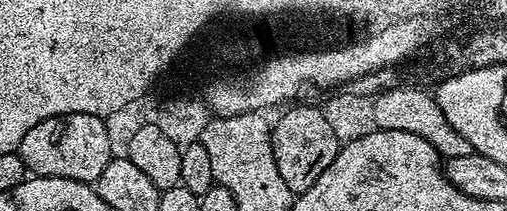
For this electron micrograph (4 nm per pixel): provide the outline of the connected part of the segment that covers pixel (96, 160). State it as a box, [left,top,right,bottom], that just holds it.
[17,113,111,183]

